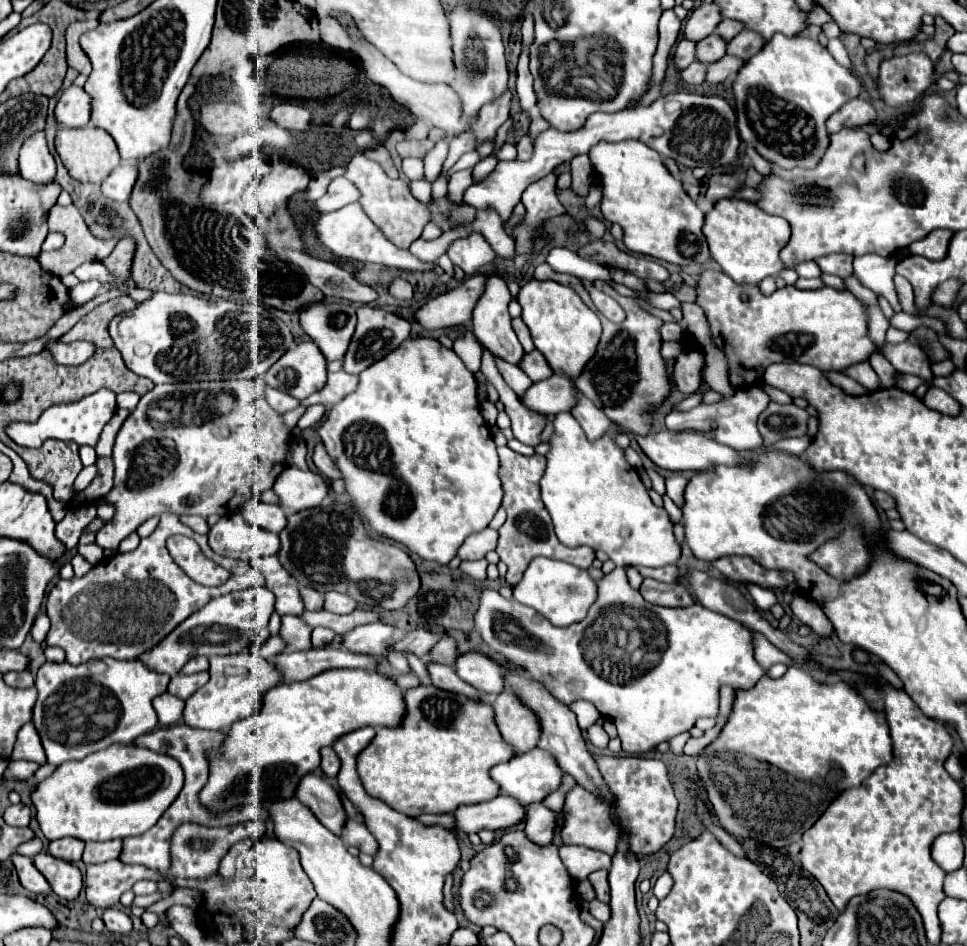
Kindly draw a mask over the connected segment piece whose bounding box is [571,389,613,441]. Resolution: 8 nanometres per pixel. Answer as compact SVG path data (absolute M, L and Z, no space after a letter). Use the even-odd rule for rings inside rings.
M575 389L575 407L571 409L573 417L577 417L579 425L583 427L583 431L587 433L587 437L593 441L597 437L601 437L601 433L605 433L605 429L609 429L609 425L613 425L609 421L609 417L605 417L605 413L601 413L601 409L597 409L579 389Z

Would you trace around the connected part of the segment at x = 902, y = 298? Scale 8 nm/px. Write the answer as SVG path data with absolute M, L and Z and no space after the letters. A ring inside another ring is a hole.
M895 275L895 289L897 289L897 295L899 295L899 303L903 307L905 313L913 313L913 289L909 285L909 281L901 275Z

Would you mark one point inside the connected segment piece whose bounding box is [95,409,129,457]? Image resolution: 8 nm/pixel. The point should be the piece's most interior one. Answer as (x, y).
(104, 446)

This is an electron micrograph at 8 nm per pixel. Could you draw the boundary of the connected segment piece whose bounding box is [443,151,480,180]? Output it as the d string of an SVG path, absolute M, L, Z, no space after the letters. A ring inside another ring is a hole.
M471 151L463 154L459 160L447 171L447 173L443 176L449 180L452 173L456 171L460 171L463 169L467 169L470 167L474 167L480 161L480 157L477 151Z

